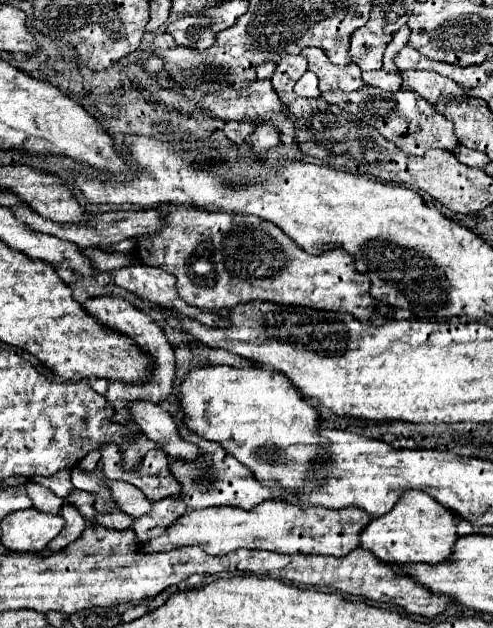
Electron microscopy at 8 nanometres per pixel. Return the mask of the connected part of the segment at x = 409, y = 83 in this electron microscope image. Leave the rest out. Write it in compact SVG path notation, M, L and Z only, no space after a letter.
M412 69L402 71L402 89L416 91L432 105L436 105L440 99L444 99L446 103L452 99L458 99L458 101L468 99L464 87L434 71L412 71Z

